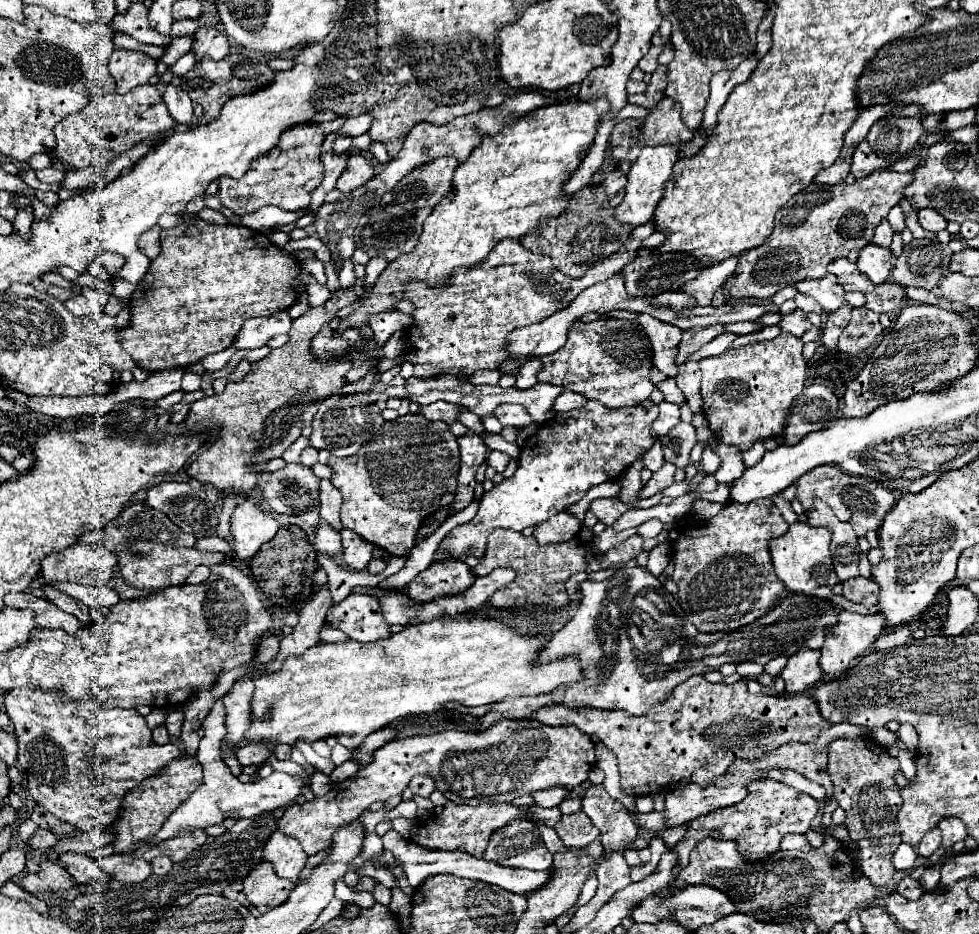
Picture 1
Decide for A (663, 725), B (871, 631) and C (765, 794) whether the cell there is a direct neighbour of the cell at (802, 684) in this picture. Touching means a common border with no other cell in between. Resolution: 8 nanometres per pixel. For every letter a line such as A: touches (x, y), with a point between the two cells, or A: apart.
A: touches (794, 694)
B: touches (819, 665)
C: apart

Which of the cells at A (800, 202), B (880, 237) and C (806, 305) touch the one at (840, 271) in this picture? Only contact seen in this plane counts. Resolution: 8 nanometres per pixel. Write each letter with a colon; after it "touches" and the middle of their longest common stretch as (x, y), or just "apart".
A: touches (834, 260)
B: apart
C: apart

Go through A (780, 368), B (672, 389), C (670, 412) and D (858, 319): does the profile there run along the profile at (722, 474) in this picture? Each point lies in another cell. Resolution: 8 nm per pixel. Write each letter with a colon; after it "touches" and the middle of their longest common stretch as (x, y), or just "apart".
A: touches (728, 444)
B: apart
C: apart
D: apart

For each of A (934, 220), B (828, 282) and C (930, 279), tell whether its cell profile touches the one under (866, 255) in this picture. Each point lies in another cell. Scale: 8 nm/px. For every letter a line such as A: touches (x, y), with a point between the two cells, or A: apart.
A: apart
B: apart
C: touches (892, 265)

